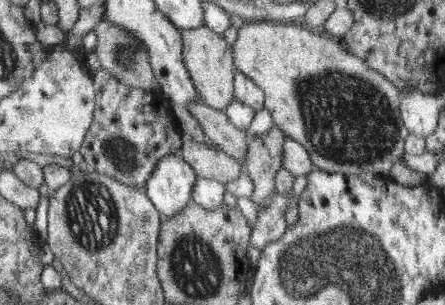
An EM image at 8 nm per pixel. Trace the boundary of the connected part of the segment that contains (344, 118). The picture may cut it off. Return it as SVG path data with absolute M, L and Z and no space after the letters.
M263 20L255 22L244 22L237 32L237 38L233 43L234 58L236 68L249 76L263 91L266 97L266 109L271 113L275 125L289 136L303 144L311 156L314 167L323 171L341 174L359 175L362 173L374 174L380 177L387 177L391 170L391 165L397 163L404 154L404 138L408 136L408 131L403 126L399 111L399 93L379 72L373 72L367 68L365 62L357 56L353 56L335 40L329 40L323 32L314 30L304 23L282 23L279 21Z

